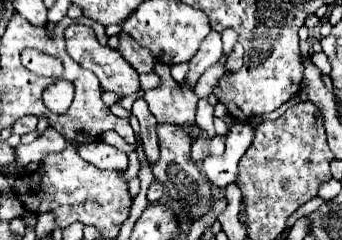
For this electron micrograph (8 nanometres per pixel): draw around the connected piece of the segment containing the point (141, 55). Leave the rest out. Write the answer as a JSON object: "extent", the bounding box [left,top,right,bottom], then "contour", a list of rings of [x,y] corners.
{"extent":[119,32,155,74],"contour":[[[119,32],[119,48],[121,56],[139,72],[139,74],[147,74],[153,70],[155,66],[155,58],[151,56],[151,52],[143,46],[139,46],[131,36],[127,36],[127,32]]]}

